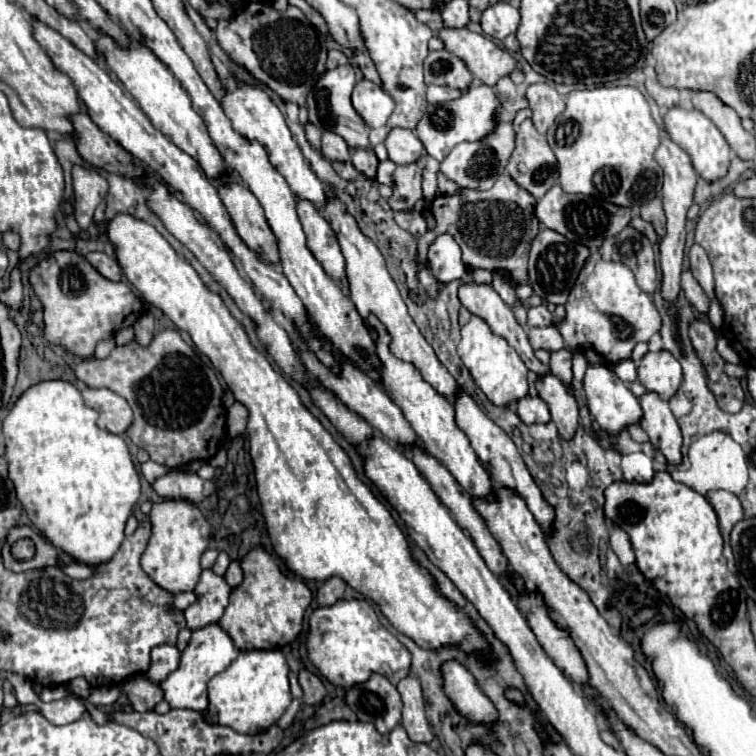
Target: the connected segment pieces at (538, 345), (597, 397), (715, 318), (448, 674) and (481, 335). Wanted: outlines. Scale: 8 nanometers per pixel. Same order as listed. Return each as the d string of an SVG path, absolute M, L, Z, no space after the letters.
M531 327L527 331L529 341L533 349L545 349L545 351L559 351L565 347L561 333L555 327Z
M589 365L587 367L585 377L583 377L583 391L585 391L585 401L587 401L587 407L589 407L591 415L593 415L593 419L607 433L619 433L621 429L633 425L633 423L639 423L639 419L643 415L641 405L639 405L639 399L605 365Z
M711 299L711 305L709 305L709 313L707 313L707 317L709 317L709 321L711 321L711 325L713 325L715 329L721 327L721 323L723 323L723 309L721 309L721 305L719 305L717 299Z
M457 661L443 665L445 693L453 701L455 709L473 723L491 723L497 719L493 703L483 695L475 677Z
M473 315L471 321L461 329L461 341L457 345L457 353L463 361L463 365L469 369L477 387L487 395L487 399L493 405L507 405L507 403L519 401L521 397L527 395L527 391L529 391L527 367L519 359L517 351L511 349L503 337L495 335L481 317Z

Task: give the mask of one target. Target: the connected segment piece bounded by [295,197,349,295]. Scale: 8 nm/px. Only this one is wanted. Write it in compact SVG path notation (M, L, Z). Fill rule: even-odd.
M295 197L295 205L297 205L297 215L307 235L307 245L313 257L323 265L325 273L331 279L341 283L341 289L347 295L349 287L347 287L347 277L345 277L345 259L341 255L339 243L335 239L335 233L329 221L321 215L321 211L311 201Z

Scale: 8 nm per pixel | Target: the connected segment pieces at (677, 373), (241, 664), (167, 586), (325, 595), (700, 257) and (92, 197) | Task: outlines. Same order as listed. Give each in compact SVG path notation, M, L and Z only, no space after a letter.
M649 351L637 367L637 379L647 391L655 391L661 399L669 401L677 393L683 373L679 361L669 351Z
M241 651L239 657L221 673L217 673L207 689L209 689L209 707L207 713L215 715L219 725L231 727L237 733L245 733L245 735L253 735L253 733L261 733L265 729L269 729L275 721L279 721L279 717L285 713L285 709L291 703L291 691L289 691L289 665L285 661L285 655L281 651Z
M165 501L153 503L149 513L153 531L145 553L141 555L141 567L149 575L149 579L161 589L177 595L187 593L197 587L201 575L201 553L207 549L211 529L205 515L197 509L197 505L189 501Z
M331 577L327 579L319 591L317 591L317 601L321 607L329 607L329 605L335 605L337 601L343 599L343 591L345 591L345 581L339 579L339 577Z
M693 245L689 251L689 261L691 261L691 273L707 293L707 297L715 297L713 293L713 273L711 273L711 263L701 245Z
M73 165L73 191L75 191L75 221L81 231L87 231L93 223L93 211L107 195L107 181L95 169Z

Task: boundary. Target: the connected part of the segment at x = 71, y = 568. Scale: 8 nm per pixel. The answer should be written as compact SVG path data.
M73 563L73 565L67 565L63 567L63 571L73 577L73 579L85 579L89 575L93 575L93 569L89 569L87 565L79 565L79 563Z

